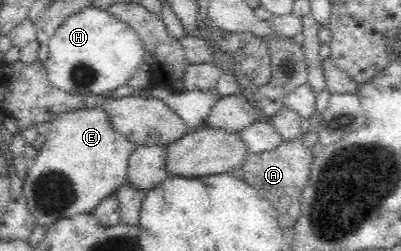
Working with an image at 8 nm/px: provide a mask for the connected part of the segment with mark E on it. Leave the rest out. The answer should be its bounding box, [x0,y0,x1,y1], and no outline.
[23,107,137,232]

